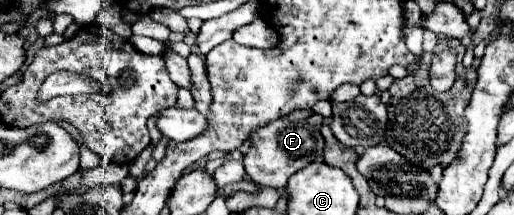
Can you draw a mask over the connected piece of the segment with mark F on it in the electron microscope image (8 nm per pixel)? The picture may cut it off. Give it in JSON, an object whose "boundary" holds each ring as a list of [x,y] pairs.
{"boundary":[[[279,118],[255,130],[251,136],[251,148],[245,154],[245,170],[249,178],[261,186],[285,188],[289,178],[299,170],[323,156],[323,138],[317,126],[311,126],[307,120],[287,120]]]}

